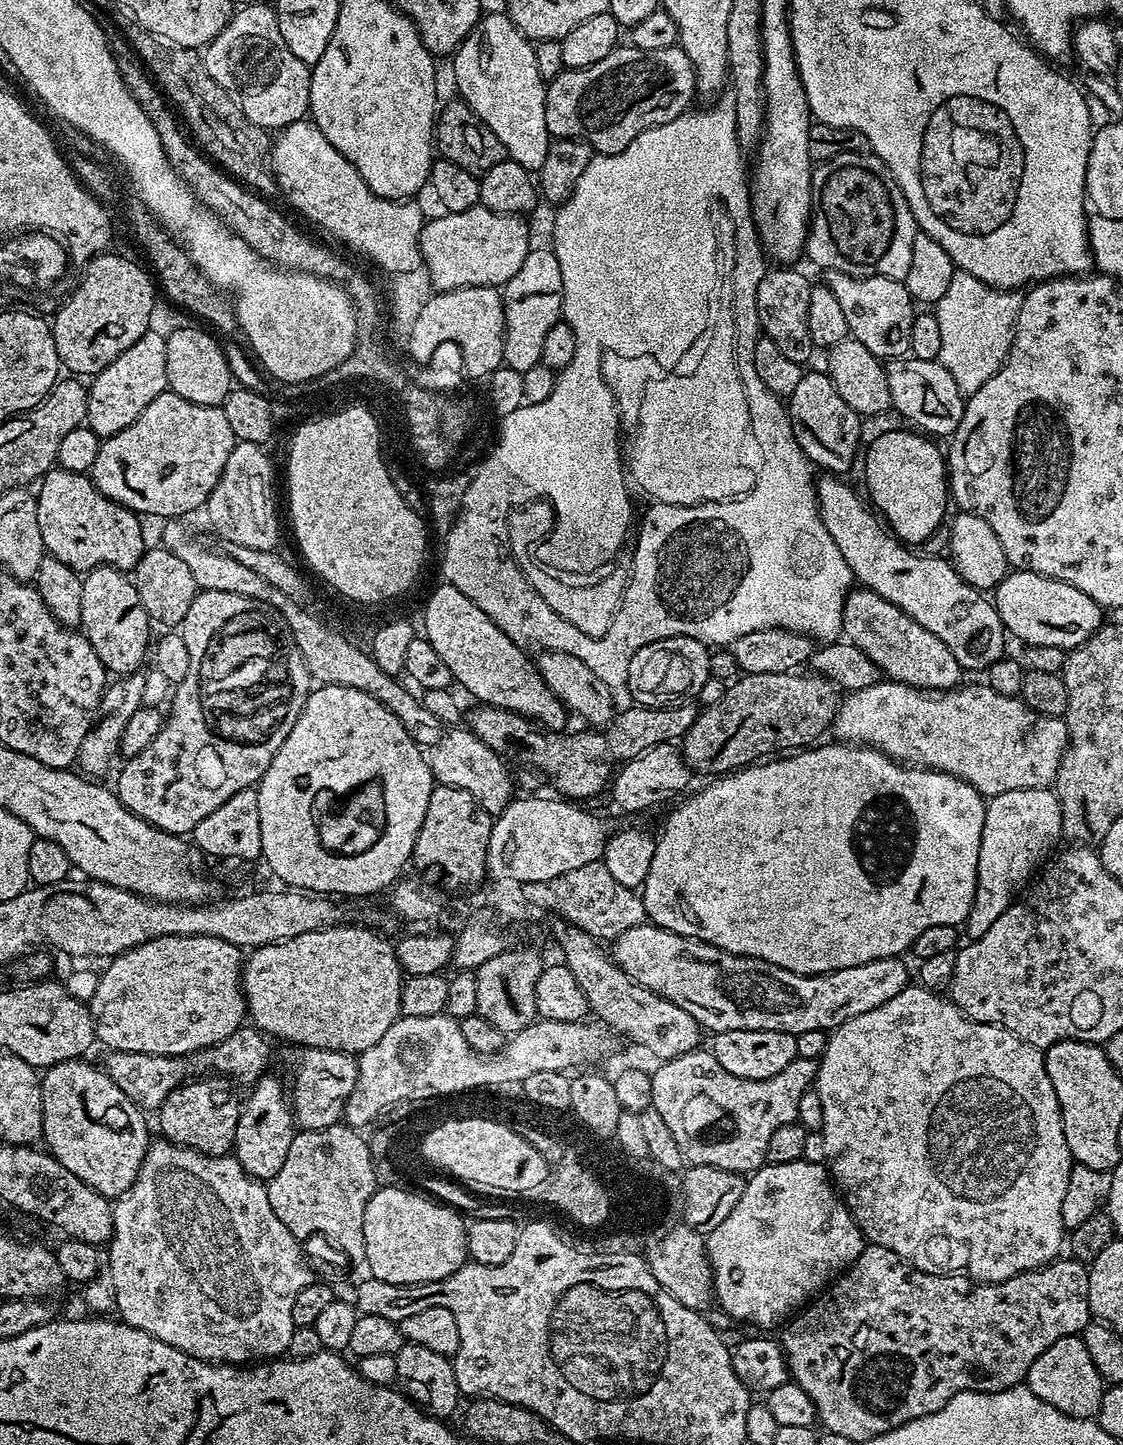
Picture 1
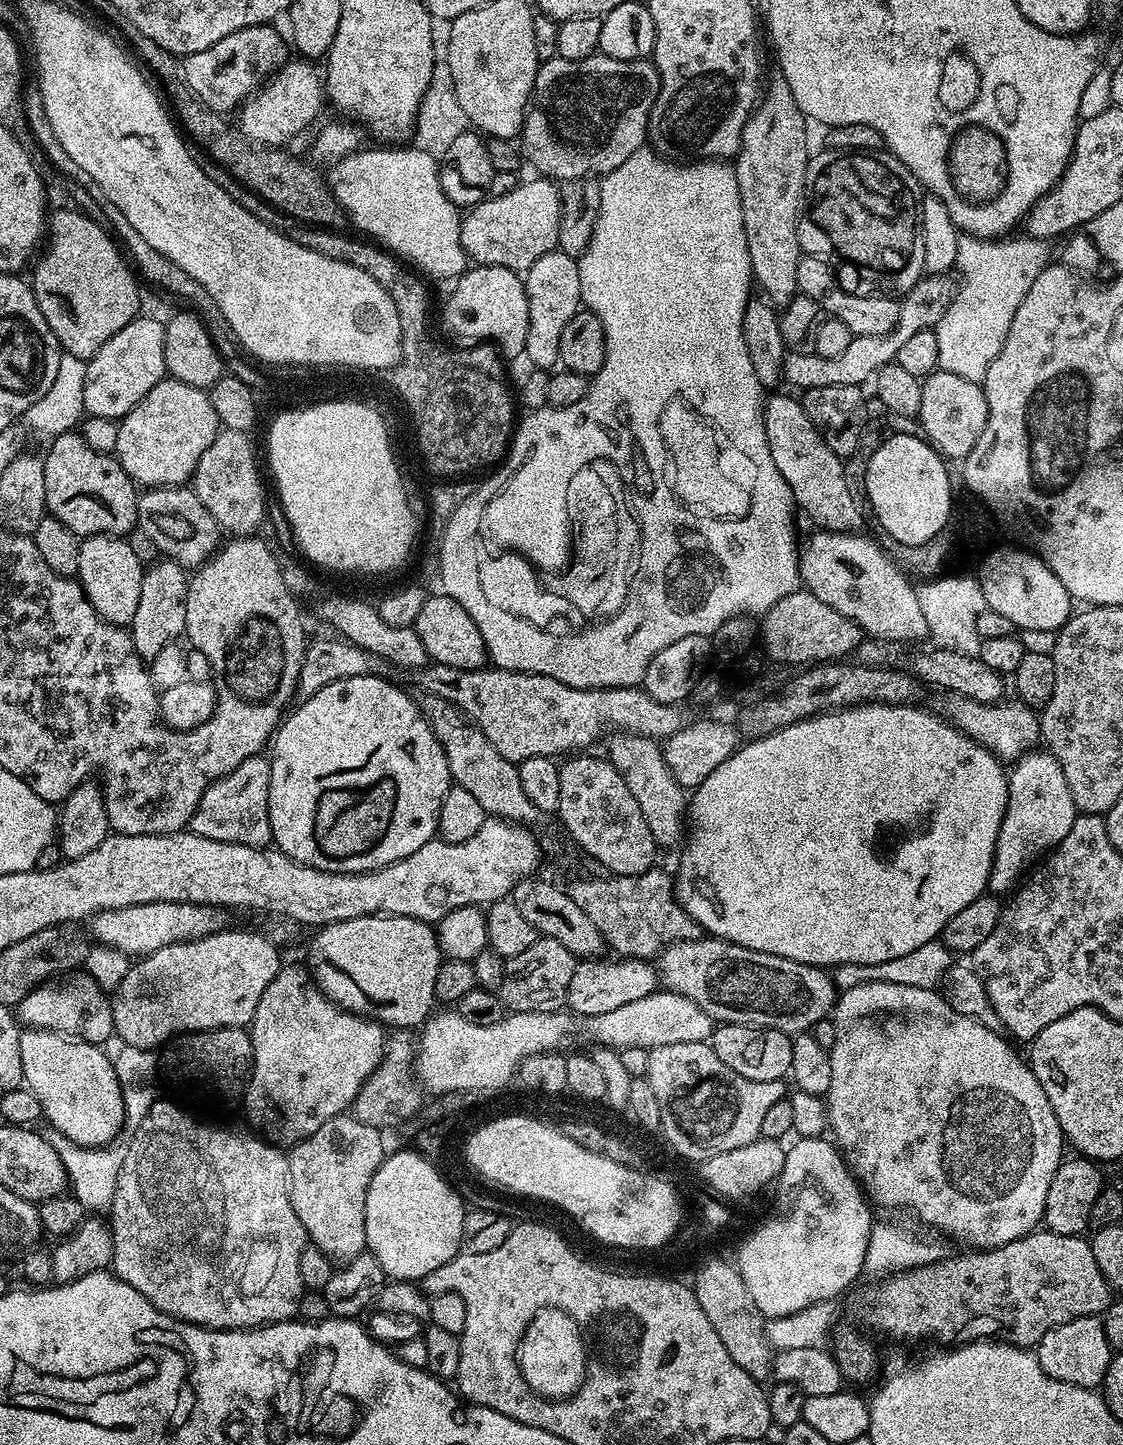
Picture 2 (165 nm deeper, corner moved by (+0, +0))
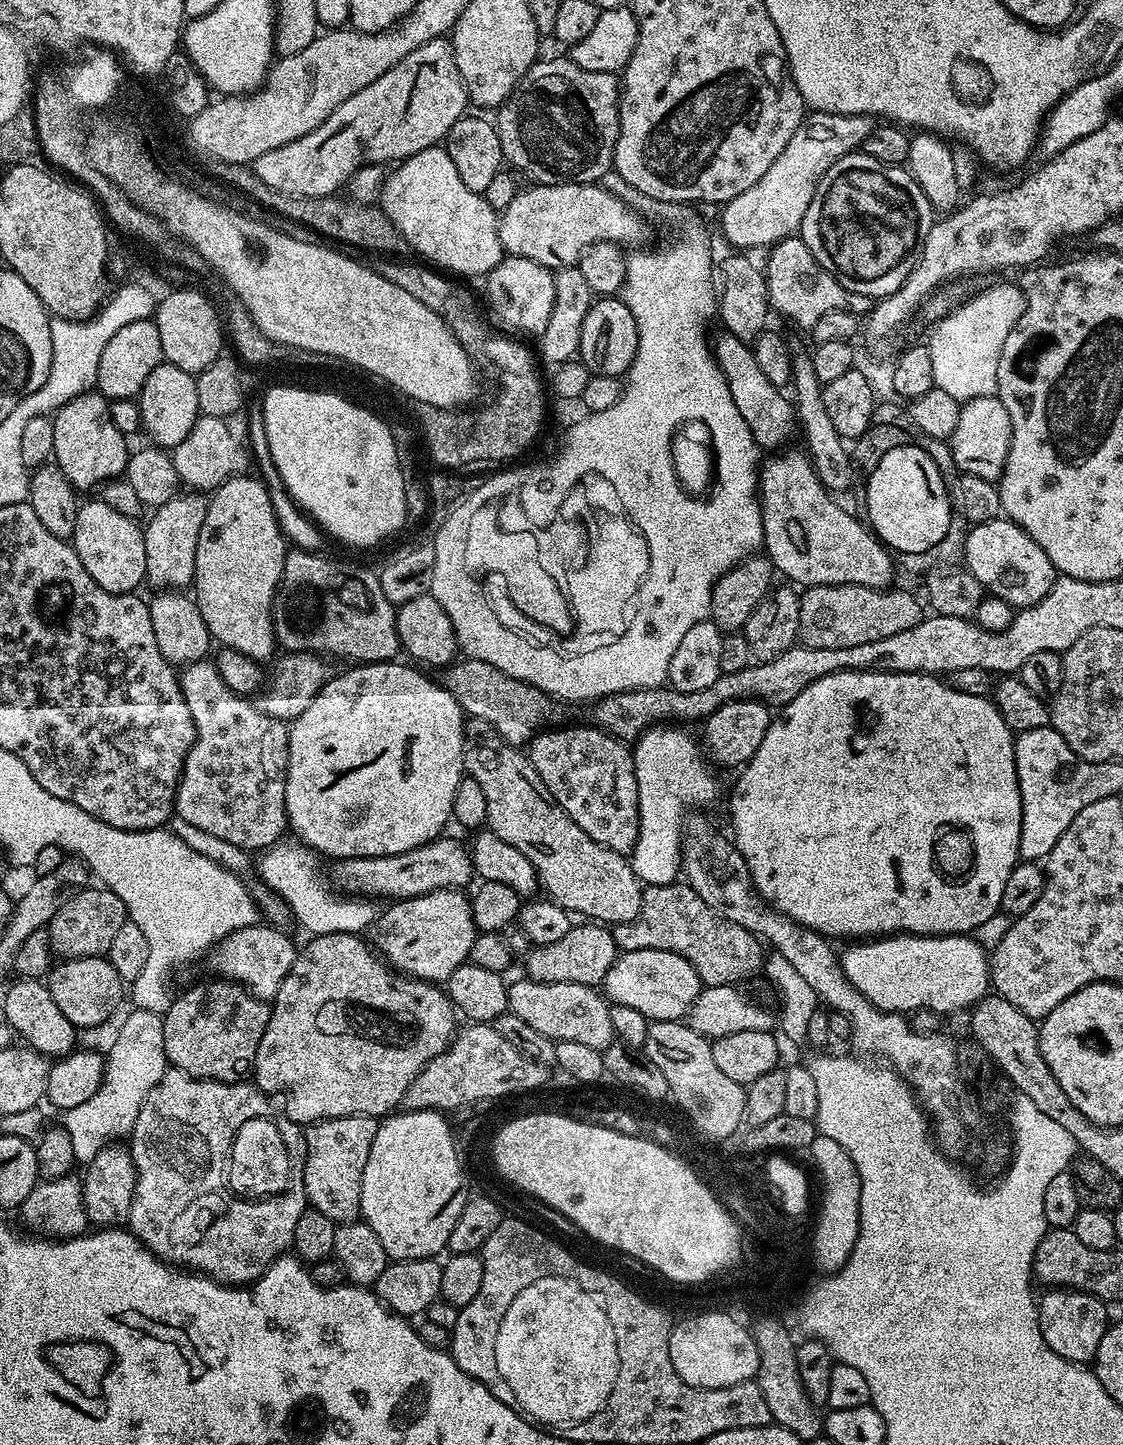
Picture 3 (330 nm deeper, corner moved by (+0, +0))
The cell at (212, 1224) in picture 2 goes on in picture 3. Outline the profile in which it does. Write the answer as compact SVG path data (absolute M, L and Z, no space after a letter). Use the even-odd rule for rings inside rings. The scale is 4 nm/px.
M169 1067L158 1084L146 1095L130 1133L136 1185L127 1227L158 1259L184 1270L210 1276L220 1284L248 1286L279 1256L285 1255L292 1248L294 1226L292 1222L286 1224L276 1216L302 1218L306 1202L272 1202L252 1206L232 1182L218 1176L218 1166L222 1164L224 1152L230 1152L230 1142L236 1138L236 1132L246 1122L256 1118L272 1118L286 1132L298 1130L298 1134L304 1134L304 1128L290 1122L290 1118L277 1110L271 1099L252 1082L223 1084L217 1080L199 1080L182 1070Z

